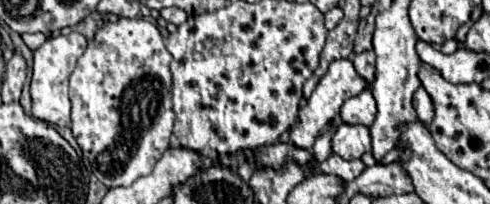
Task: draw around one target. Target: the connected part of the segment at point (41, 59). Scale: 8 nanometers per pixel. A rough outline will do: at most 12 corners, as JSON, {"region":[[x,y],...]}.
{"region":[[84,35],[48,37],[34,51],[32,115],[70,125],[68,79]]}

